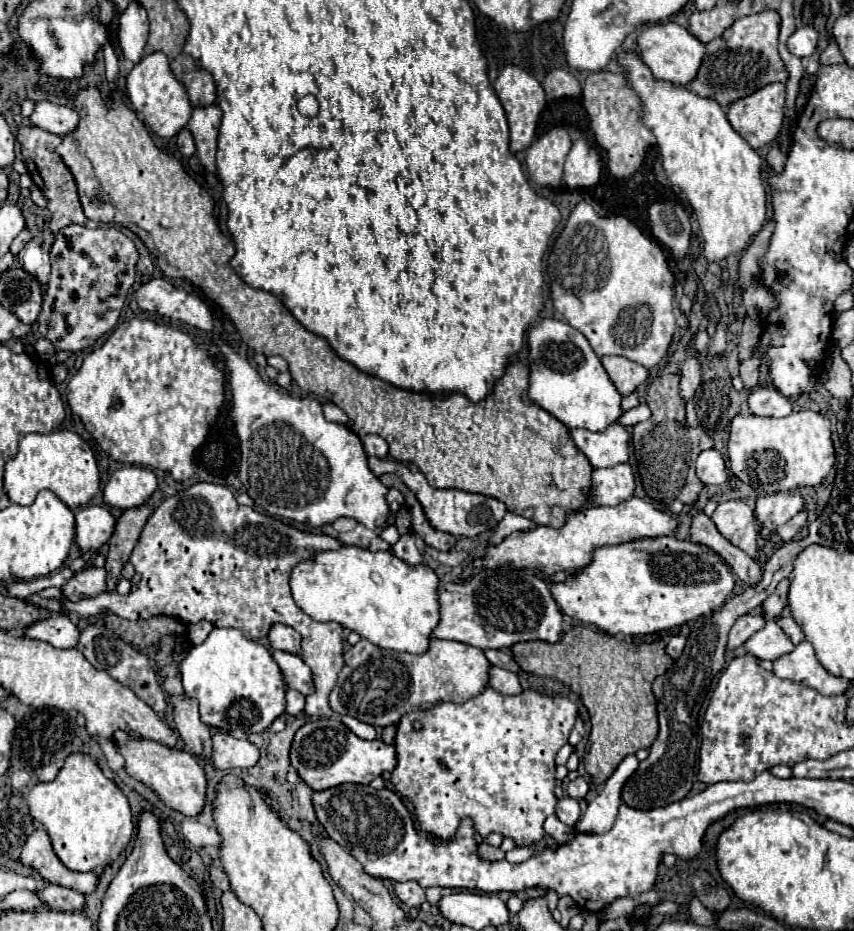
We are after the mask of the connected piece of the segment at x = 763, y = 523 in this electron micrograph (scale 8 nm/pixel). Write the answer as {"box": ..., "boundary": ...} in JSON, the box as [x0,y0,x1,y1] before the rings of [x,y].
{"box":[755,493,803,541],"boundary":[[[771,493],[759,497],[755,503],[755,517],[759,521],[759,533],[765,541],[775,535],[779,525],[785,525],[793,515],[803,509],[803,497],[791,493]]]}

